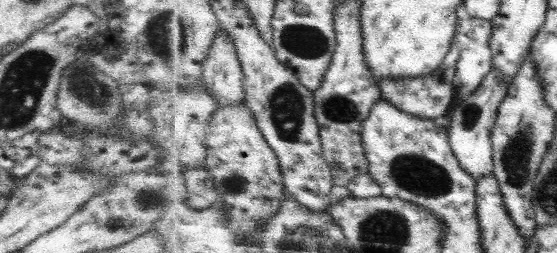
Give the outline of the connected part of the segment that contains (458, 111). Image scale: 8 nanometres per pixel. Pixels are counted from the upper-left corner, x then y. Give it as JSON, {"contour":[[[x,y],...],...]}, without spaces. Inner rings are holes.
{"contour":[[[493,68],[480,89],[466,99],[459,100],[447,119],[451,132],[451,146],[455,148],[460,163],[478,181],[495,175],[495,146],[492,136],[499,119],[499,109],[508,97],[512,82],[506,79],[499,69]]]}

